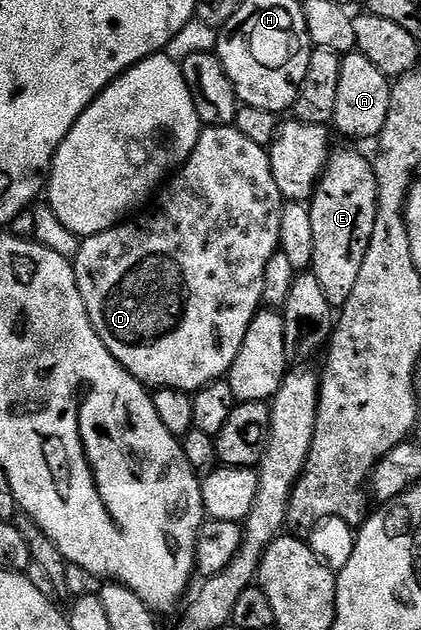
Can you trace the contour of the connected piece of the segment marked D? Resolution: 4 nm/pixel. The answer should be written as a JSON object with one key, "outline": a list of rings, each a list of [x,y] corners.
{"outline":[[[212,125],[199,132],[198,142],[192,155],[169,178],[157,201],[158,206],[155,207],[154,213],[143,212],[137,219],[127,220],[100,235],[85,238],[79,244],[78,256],[73,258],[72,264],[80,287],[80,295],[88,307],[88,319],[92,319],[92,327],[96,335],[100,335],[104,347],[112,351],[114,358],[137,381],[141,381],[147,387],[183,389],[184,392],[193,394],[203,389],[205,385],[210,385],[229,374],[232,363],[240,351],[240,343],[244,343],[244,335],[248,335],[248,323],[252,323],[259,309],[263,308],[264,271],[268,267],[268,259],[272,259],[272,255],[279,252],[280,215],[284,199],[280,195],[280,187],[276,187],[276,179],[272,179],[269,152],[263,146],[252,143],[252,139],[240,135],[238,129],[228,125]]]}

